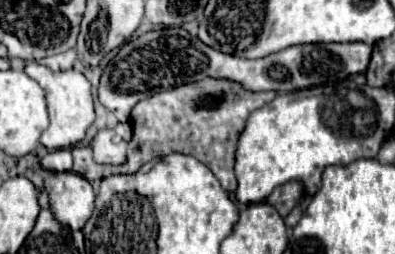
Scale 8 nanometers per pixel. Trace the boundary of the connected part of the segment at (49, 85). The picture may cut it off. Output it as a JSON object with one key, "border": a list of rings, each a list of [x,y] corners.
{"border":[[[30,61],[24,67],[24,73],[28,77],[32,77],[34,81],[40,83],[40,87],[46,91],[46,103],[48,103],[48,113],[50,113],[50,125],[48,129],[42,133],[40,143],[44,147],[48,147],[50,151],[56,149],[64,149],[64,147],[74,147],[76,143],[80,143],[86,135],[86,129],[92,125],[94,121],[94,103],[92,103],[92,93],[90,93],[90,83],[88,79],[76,71],[76,69],[68,69],[68,71],[52,71],[46,65],[38,63],[38,61]]]}

